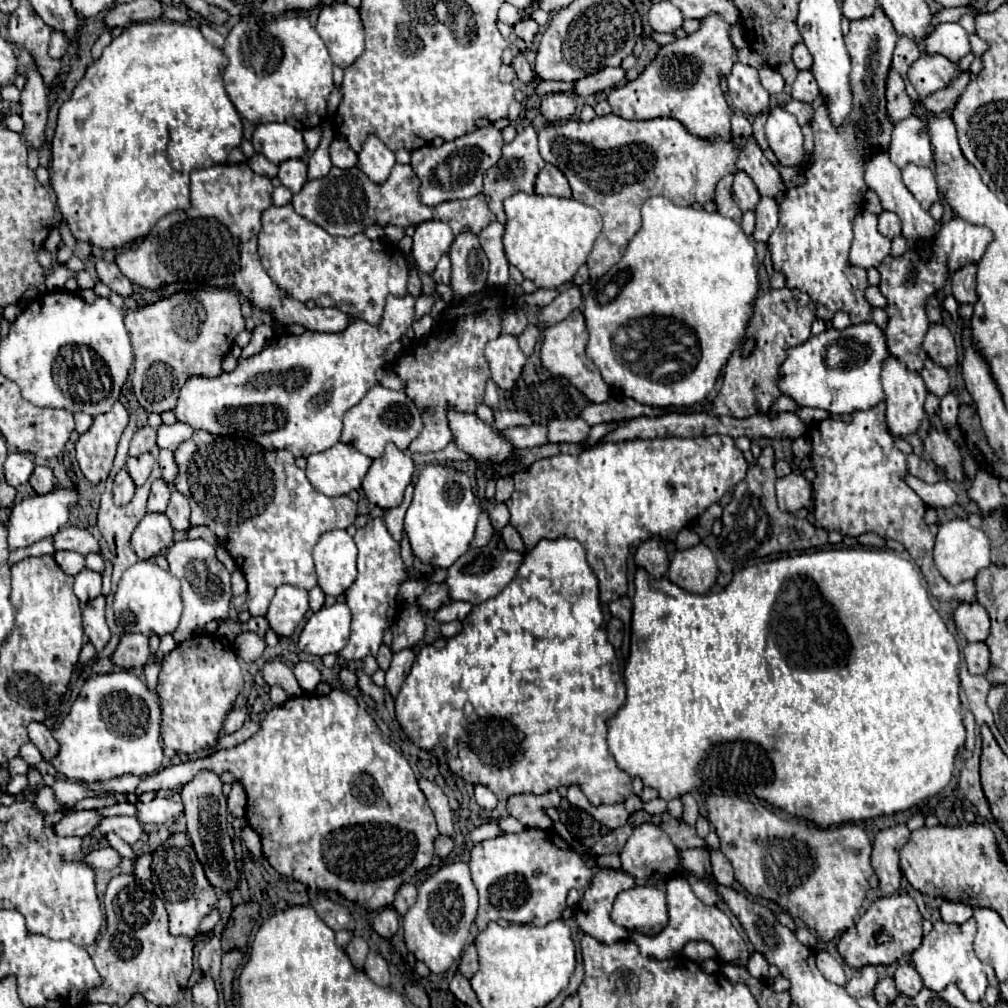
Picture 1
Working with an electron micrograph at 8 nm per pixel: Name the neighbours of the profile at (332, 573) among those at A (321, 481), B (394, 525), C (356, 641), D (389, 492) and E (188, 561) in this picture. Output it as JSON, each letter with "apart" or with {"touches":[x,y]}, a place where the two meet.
{"A":"apart","B":"apart","C":{"touches":[356,565]},"D":"apart","E":"apart"}

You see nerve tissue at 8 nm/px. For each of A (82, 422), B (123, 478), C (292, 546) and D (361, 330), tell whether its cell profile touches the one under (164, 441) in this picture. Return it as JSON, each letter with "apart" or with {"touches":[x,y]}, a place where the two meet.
{"A":"apart","B":"apart","C":{"touches":[184,441]},"D":{"touches":[187,423]}}

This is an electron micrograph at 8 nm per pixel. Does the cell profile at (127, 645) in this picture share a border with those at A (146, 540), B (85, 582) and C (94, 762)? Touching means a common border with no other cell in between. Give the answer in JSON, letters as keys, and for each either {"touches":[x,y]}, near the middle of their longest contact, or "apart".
{"A":"apart","B":"apart","C":{"touches":[124,669]}}

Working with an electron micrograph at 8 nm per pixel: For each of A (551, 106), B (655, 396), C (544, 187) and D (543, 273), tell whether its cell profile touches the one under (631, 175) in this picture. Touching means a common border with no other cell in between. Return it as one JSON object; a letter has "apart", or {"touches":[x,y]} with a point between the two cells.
{"A":{"touches":[560,122]},"B":{"touches":[639,228]},"C":{"touches":[563,175]},"D":{"touches":[601,219]}}

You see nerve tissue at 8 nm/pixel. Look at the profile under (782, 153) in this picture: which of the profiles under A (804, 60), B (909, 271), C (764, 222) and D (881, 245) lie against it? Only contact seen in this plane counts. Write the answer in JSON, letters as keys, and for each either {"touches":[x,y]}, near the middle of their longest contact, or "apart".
{"A":"apart","B":"apart","C":"apart","D":"apart"}

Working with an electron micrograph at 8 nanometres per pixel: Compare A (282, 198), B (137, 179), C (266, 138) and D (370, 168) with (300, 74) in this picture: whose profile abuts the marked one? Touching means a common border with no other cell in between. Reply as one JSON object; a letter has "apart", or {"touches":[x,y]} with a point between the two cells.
{"A":"apart","B":{"touches":[224,84]},"C":{"touches":[281,122]},"D":"apart"}

